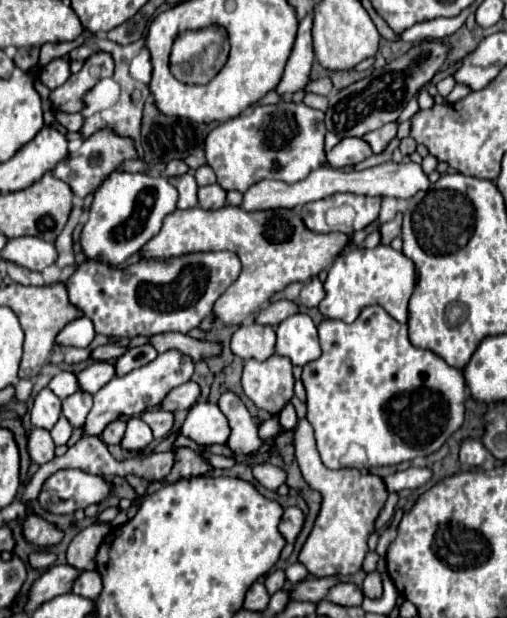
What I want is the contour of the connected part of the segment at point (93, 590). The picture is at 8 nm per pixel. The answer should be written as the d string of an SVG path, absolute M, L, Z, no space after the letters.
M92 570L92 572L82 572L82 574L76 578L72 592L78 594L78 596L84 596L84 598L94 600L94 598L102 592L100 574L94 572L94 570Z

